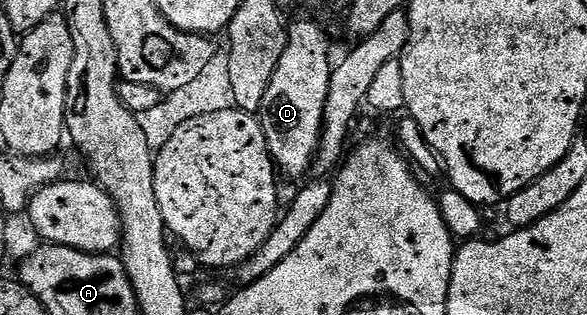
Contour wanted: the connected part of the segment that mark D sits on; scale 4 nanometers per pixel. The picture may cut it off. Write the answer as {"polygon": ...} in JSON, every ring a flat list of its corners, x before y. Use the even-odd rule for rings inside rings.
{"polygon":[[300,17,287,26,287,31,288,42,278,59,278,67,274,67,258,116,273,164,283,176,300,177,311,170,320,145,334,61,328,58,328,37,318,22]]}

